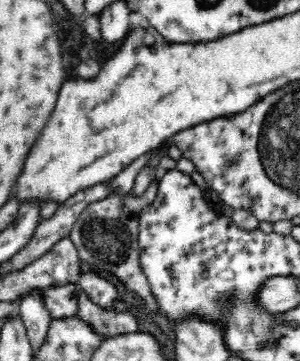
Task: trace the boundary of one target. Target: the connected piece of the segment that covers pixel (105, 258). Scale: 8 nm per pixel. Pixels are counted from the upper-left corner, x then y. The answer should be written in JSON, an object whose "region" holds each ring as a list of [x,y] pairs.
{"region":[[[162,170],[156,173],[155,178],[140,198],[132,198],[130,194],[114,194],[105,200],[85,206],[77,216],[76,222],[73,223],[68,236],[81,260],[89,262],[96,271],[109,270],[109,272],[113,272],[121,282],[125,282],[125,286],[129,286],[131,290],[135,290],[139,294],[148,314],[160,314],[162,310],[140,265],[138,218],[141,210],[154,202],[157,184],[166,171]]]}

